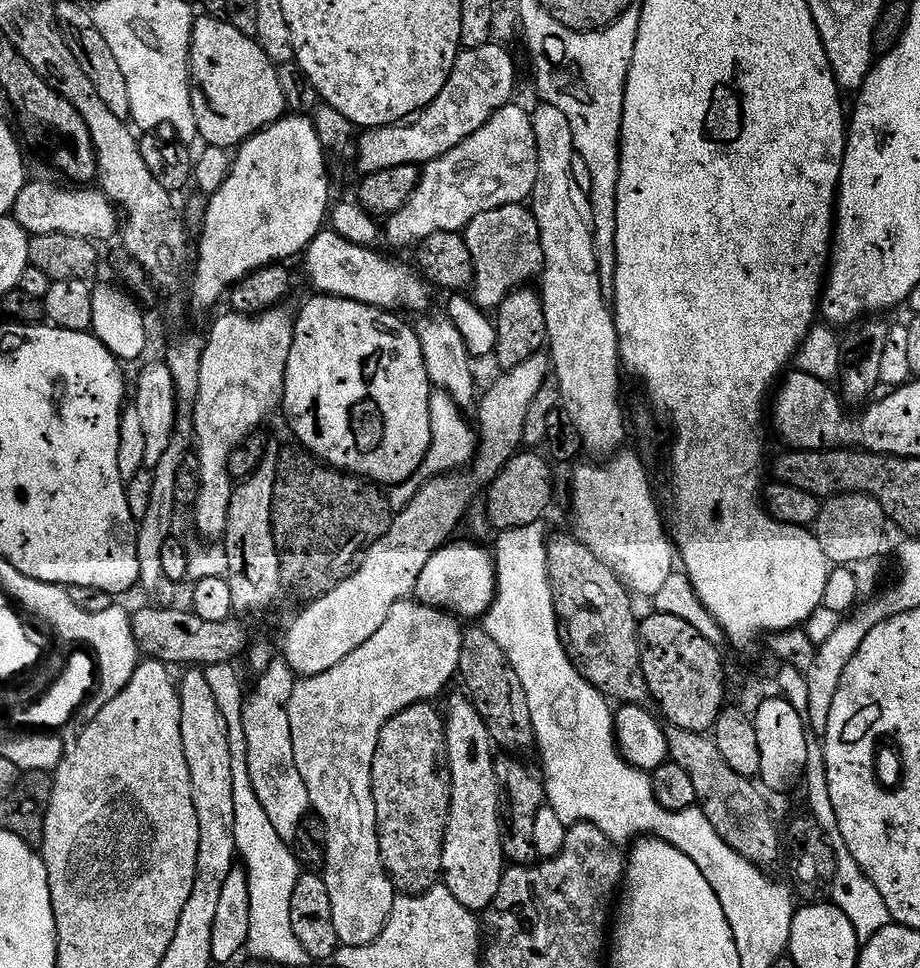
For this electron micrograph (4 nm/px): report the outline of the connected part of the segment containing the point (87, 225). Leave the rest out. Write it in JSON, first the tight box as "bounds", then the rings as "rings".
{"bounds":[11,180,118,242],"rings":[[[36,180],[25,183],[24,189],[18,194],[18,198],[14,202],[11,215],[18,222],[18,226],[22,226],[28,231],[29,237],[41,236],[42,234],[70,234],[77,236],[83,240],[93,242],[101,242],[100,240],[108,240],[112,235],[118,232],[118,209],[103,192],[99,190],[76,190],[80,192],[70,192],[66,188],[58,188],[54,184],[43,184],[42,181]]]}

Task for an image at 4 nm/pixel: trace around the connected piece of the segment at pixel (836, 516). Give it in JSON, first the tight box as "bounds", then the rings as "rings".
{"bounds":[814,494,886,566],"rings":[[[841,494],[831,497],[821,507],[814,531],[822,546],[822,554],[826,554],[829,565],[847,566],[852,562],[862,562],[863,559],[874,559],[881,555],[884,524],[886,525],[884,511],[873,496]]]}

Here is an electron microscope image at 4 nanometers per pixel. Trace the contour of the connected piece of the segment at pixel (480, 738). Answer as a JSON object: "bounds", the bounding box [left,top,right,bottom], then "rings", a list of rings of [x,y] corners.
{"bounds":[442,695,506,914],"rings":[[[459,695],[449,698],[444,721],[444,741],[448,747],[448,773],[452,779],[452,797],[442,846],[442,884],[450,890],[450,894],[454,894],[454,898],[458,898],[458,902],[462,902],[462,906],[466,906],[474,914],[480,914],[492,905],[506,867],[500,841],[500,787],[494,774],[494,745],[492,736],[486,730],[486,722],[482,722],[478,710],[467,695]]]}

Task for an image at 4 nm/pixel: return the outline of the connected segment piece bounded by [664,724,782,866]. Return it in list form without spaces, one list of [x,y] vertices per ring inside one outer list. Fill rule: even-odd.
[[[668,724],[664,728],[664,737],[671,763],[682,766],[682,770],[690,774],[698,807],[706,814],[706,818],[710,818],[710,826],[718,830],[718,838],[757,866],[769,866],[782,856],[782,832],[776,829],[776,820],[764,801],[765,793],[749,777],[734,774],[734,770],[726,766],[711,735],[687,732]]]

